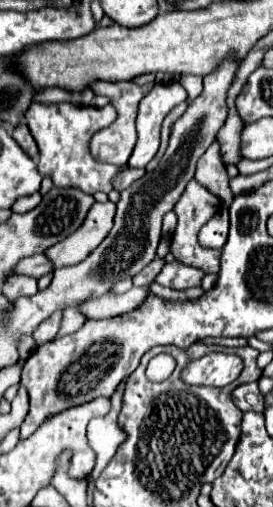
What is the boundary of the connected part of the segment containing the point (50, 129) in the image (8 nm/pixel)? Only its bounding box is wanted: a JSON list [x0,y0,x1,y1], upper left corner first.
[26,103,120,195]

